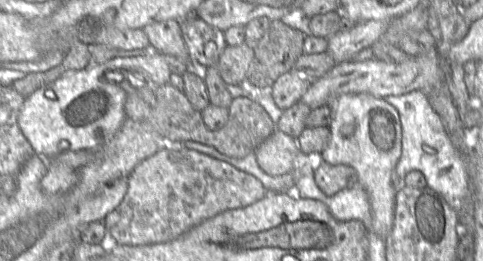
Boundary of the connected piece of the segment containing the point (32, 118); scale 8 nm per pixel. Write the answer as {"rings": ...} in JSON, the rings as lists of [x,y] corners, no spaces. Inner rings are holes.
{"rings":[[[159,51],[138,57],[114,57],[85,69],[67,71],[28,96],[18,115],[18,125],[35,154],[54,157],[66,151],[95,150],[121,128],[126,119],[127,93],[106,80],[113,70],[137,71],[158,85],[170,83],[169,65]]]}

